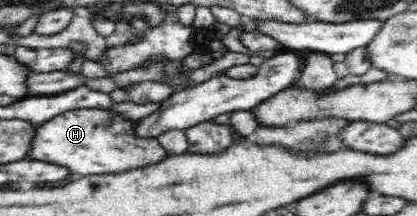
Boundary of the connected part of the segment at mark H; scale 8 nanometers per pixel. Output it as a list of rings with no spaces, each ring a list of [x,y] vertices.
[[[87,108],[61,114],[39,126],[31,144],[33,146],[29,158],[57,166],[69,166],[71,172],[79,172],[83,176],[125,172],[151,162],[159,162],[167,156],[158,139],[139,139],[129,120],[103,108]]]

